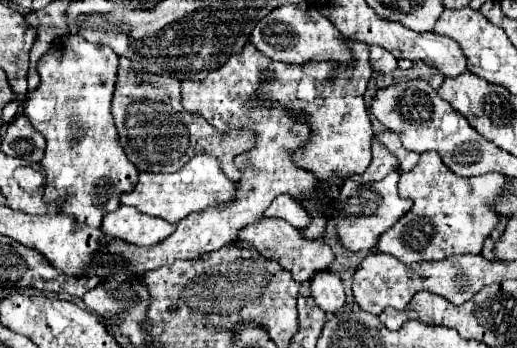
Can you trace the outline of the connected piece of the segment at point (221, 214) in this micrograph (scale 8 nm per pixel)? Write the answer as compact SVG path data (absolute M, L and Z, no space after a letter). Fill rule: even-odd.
M248 43L244 45L242 53L228 59L226 65L208 73L202 81L182 81L182 105L188 113L202 115L206 121L210 121L210 125L214 125L220 131L228 131L232 127L252 127L256 131L256 145L252 151L238 155L234 161L234 165L242 171L242 181L238 183L240 201L236 201L236 205L228 205L228 209L204 209L204 213L192 213L176 225L176 231L170 237L148 249L126 241L116 241L116 239L112 241L112 251L124 253L124 257L128 257L128 261L132 261L132 265L136 265L140 273L148 273L162 265L172 265L172 261L176 259L196 259L204 253L228 245L230 241L236 239L242 227L260 221L264 217L264 211L270 207L272 199L276 199L278 195L288 195L298 205L304 207L306 201L312 201L314 203L312 209L322 211L326 219L332 219L340 189L346 179L362 183L380 181L380 177L400 169L398 159L376 137L372 139L372 163L362 175L350 175L350 177L334 175L328 181L318 181L310 171L298 167L294 163L292 153L296 153L298 147L304 147L310 141L312 133L310 123L300 111L286 109L280 103L268 105L268 101L258 101L260 89L264 85L264 75L270 63L272 63L270 57L252 49L252 45Z

